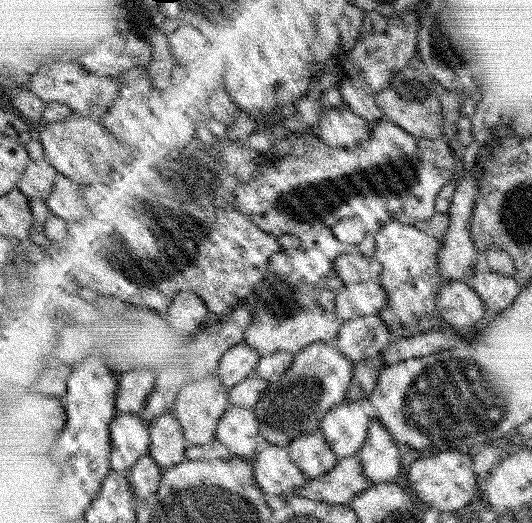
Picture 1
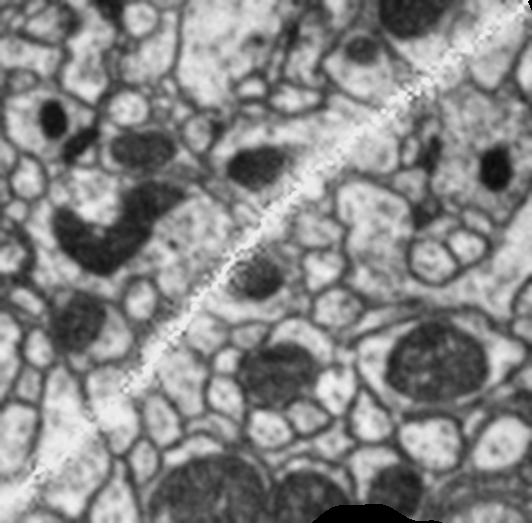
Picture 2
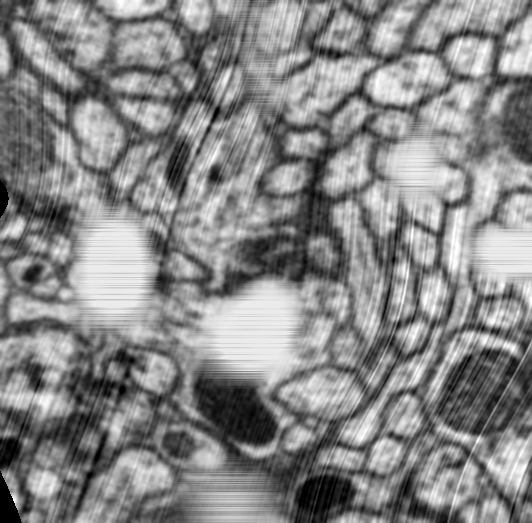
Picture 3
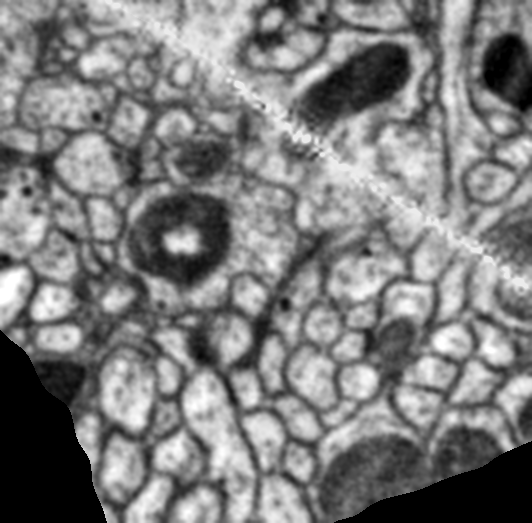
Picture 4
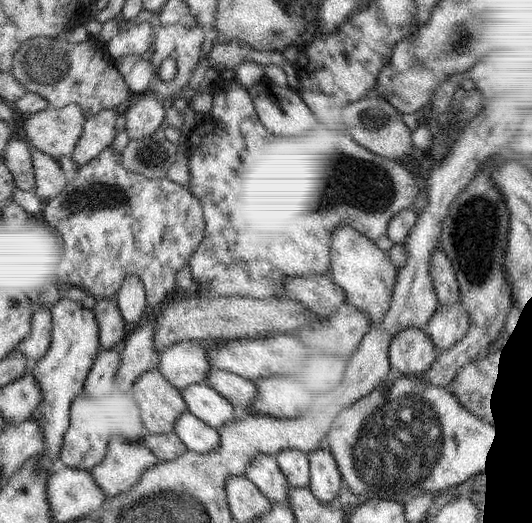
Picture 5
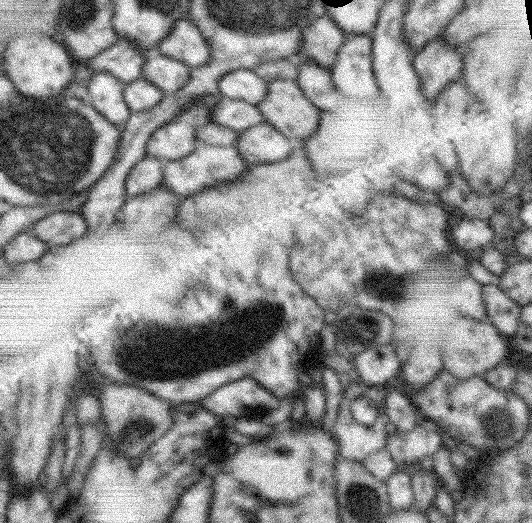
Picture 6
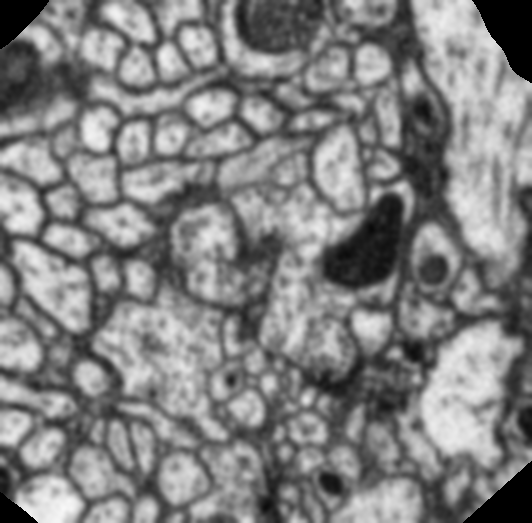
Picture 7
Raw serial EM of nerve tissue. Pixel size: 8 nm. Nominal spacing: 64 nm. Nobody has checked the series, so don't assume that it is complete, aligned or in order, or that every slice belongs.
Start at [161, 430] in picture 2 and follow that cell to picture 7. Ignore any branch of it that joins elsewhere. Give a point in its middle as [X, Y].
[63, 201]

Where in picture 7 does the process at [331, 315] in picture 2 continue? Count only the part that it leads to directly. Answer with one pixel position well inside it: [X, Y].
[259, 112]

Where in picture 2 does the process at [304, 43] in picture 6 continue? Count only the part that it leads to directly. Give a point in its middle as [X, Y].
[144, 461]

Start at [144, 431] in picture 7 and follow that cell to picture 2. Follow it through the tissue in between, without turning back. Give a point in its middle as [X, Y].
[29, 180]

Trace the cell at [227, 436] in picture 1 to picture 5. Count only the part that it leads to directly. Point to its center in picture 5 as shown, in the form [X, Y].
[197, 435]

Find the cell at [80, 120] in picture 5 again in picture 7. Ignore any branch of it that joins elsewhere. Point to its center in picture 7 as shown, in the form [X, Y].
[181, 476]

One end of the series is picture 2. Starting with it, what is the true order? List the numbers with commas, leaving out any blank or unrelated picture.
2, 1, 4, 6, 5, 3, 7

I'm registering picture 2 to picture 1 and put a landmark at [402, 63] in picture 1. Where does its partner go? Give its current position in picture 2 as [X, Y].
[353, 25]

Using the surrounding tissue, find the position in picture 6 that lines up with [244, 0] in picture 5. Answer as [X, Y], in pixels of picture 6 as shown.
[298, 485]

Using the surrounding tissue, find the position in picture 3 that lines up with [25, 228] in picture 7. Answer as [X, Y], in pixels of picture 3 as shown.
[370, 89]

